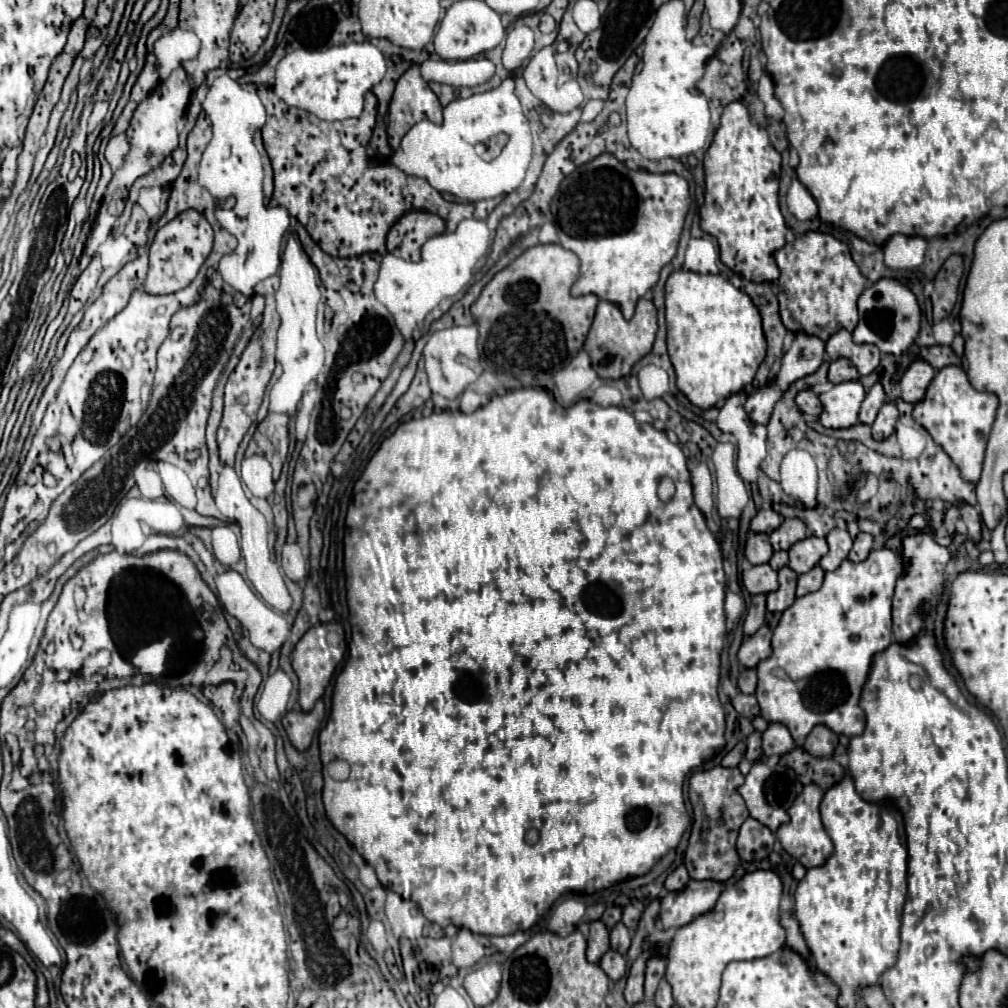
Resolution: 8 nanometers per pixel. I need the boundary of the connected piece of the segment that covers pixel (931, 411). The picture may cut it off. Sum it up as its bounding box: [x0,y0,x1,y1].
[912,365,998,483]

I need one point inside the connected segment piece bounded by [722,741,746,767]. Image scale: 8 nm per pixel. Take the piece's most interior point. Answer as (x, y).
(733, 758)

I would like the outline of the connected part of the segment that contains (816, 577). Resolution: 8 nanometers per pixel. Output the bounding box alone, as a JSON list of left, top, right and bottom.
[796,565,824,597]

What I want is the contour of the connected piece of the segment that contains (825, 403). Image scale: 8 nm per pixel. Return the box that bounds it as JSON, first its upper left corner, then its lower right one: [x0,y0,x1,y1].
[820,381,864,429]

